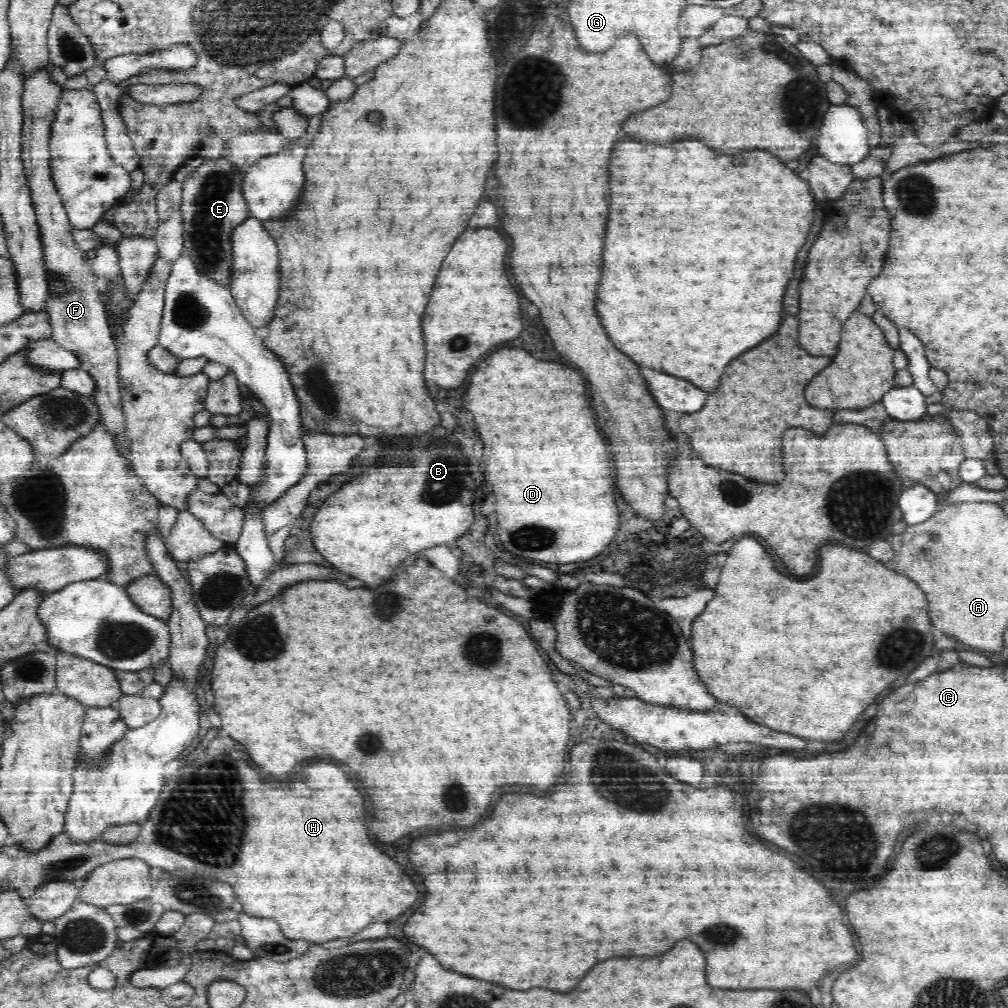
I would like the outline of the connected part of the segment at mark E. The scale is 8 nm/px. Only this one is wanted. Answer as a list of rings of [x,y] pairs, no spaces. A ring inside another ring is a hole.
[[[222,156],[216,162],[204,162],[190,174],[190,178],[186,178],[186,182],[181,183],[183,254],[189,256],[202,274],[221,284],[222,288],[227,288],[231,275],[229,238],[233,229],[250,214],[243,197],[244,179],[245,175],[238,165]]]

